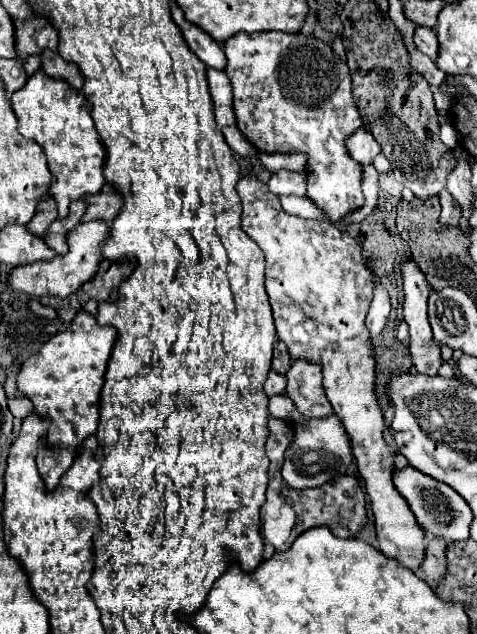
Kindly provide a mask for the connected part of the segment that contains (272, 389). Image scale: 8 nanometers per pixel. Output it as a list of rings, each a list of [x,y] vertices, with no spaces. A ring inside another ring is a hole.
[[[272,370],[272,372],[268,374],[268,380],[266,380],[266,384],[264,384],[264,390],[266,390],[268,396],[284,394],[284,390],[286,390],[286,376]]]

